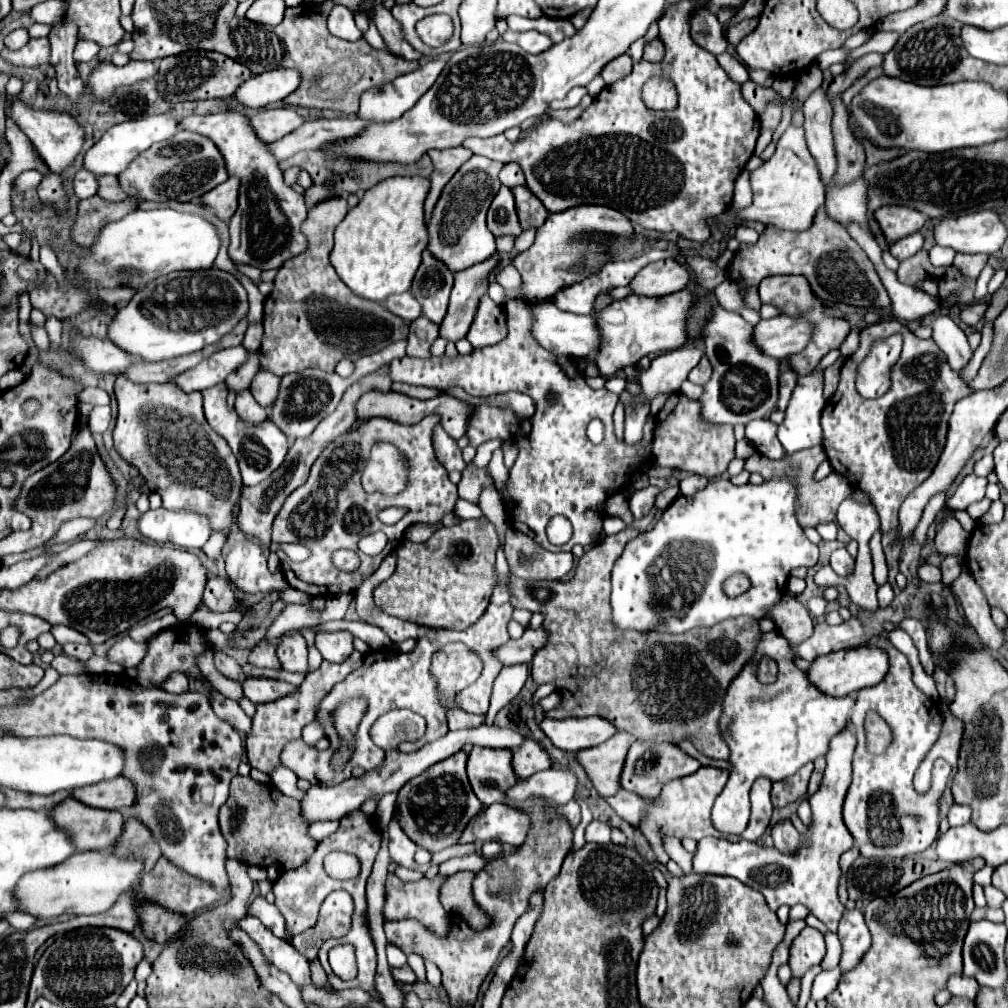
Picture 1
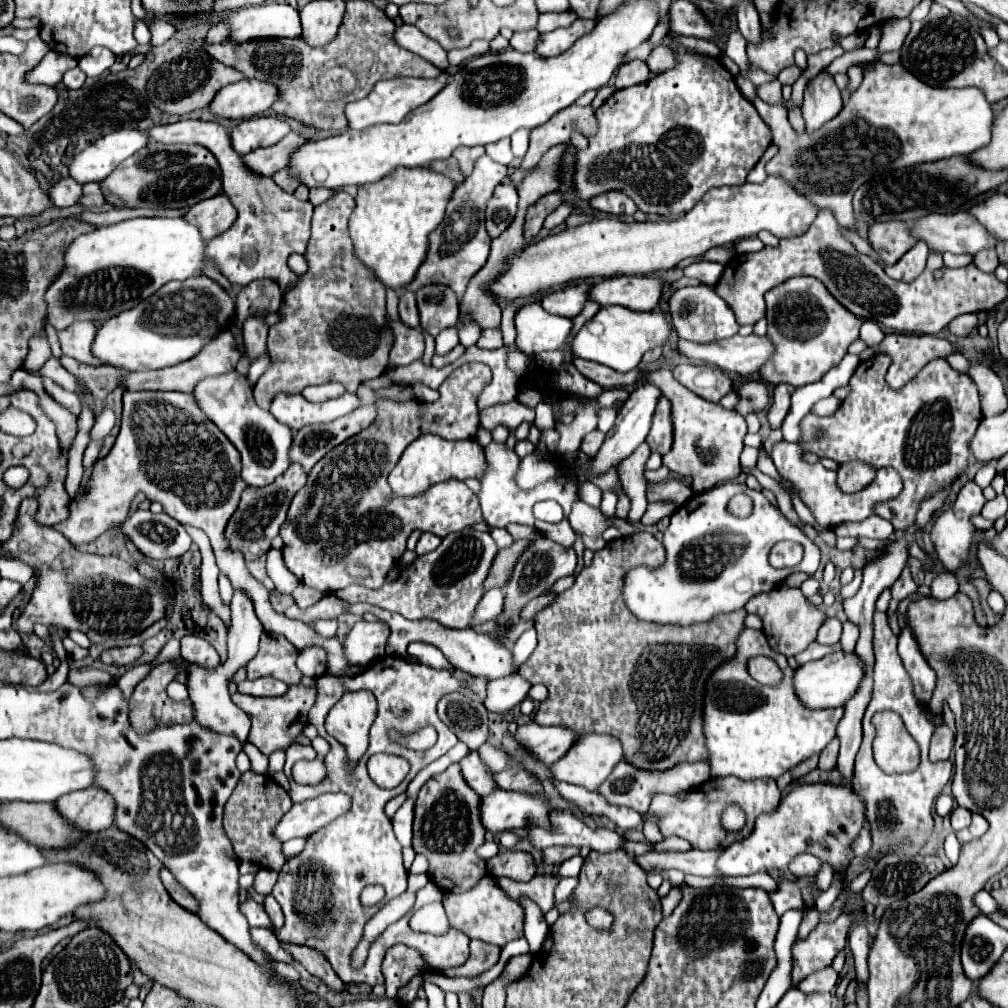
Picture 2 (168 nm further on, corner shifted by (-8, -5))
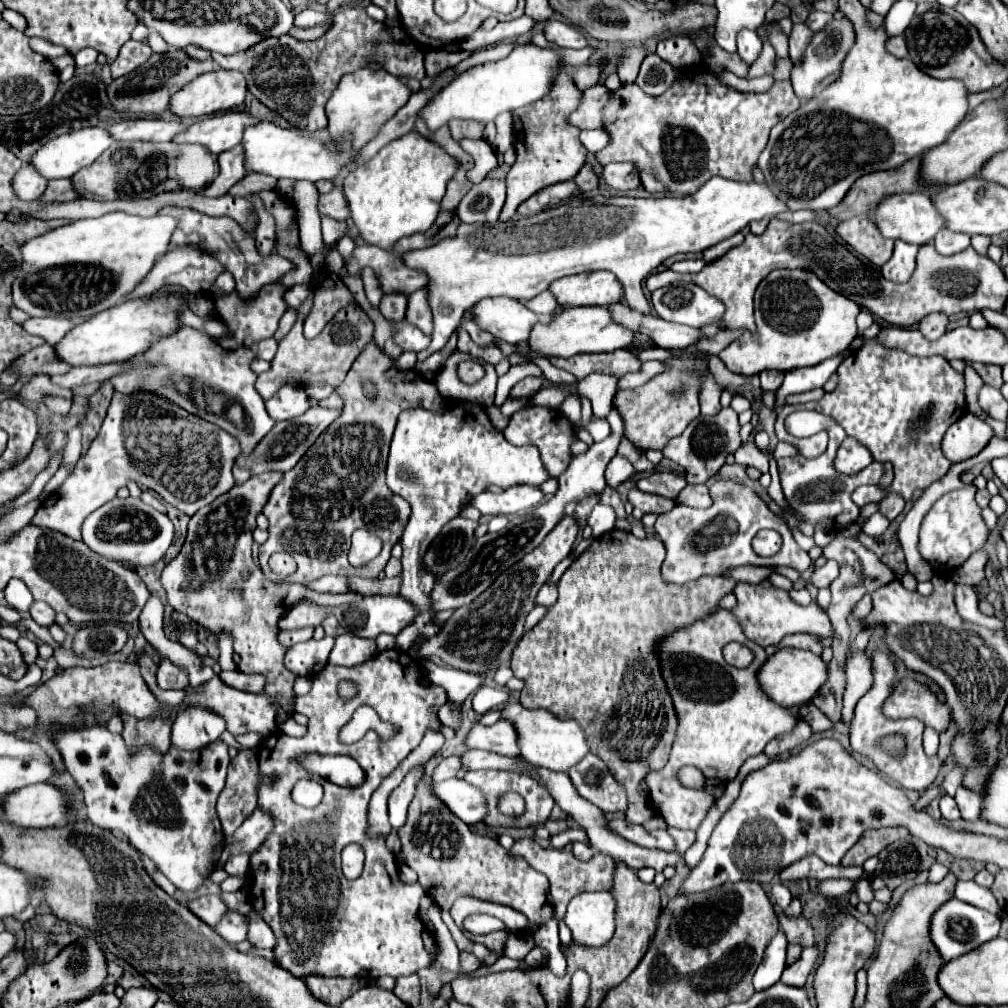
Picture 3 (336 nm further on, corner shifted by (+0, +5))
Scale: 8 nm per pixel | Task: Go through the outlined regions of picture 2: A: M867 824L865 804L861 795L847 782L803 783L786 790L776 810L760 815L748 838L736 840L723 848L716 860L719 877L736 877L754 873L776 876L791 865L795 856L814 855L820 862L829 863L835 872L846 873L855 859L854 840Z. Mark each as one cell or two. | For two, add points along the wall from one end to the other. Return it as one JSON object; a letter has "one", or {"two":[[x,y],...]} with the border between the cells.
{"A":"one"}

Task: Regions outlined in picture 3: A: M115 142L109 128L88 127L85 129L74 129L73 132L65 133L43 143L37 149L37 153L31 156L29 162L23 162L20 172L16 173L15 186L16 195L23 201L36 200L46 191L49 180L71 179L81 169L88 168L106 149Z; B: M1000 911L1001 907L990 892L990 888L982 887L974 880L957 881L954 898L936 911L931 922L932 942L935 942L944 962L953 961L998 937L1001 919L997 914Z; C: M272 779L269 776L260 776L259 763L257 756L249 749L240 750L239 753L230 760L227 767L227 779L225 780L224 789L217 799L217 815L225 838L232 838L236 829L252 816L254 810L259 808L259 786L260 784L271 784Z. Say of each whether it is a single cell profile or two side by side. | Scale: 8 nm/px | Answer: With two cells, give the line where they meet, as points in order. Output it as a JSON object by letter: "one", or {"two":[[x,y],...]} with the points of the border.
{"A":{"two":[[29,161],[45,178],[49,179]]},"B":{"two":[[954,898],[975,906],[996,914]]},"C":"one"}

